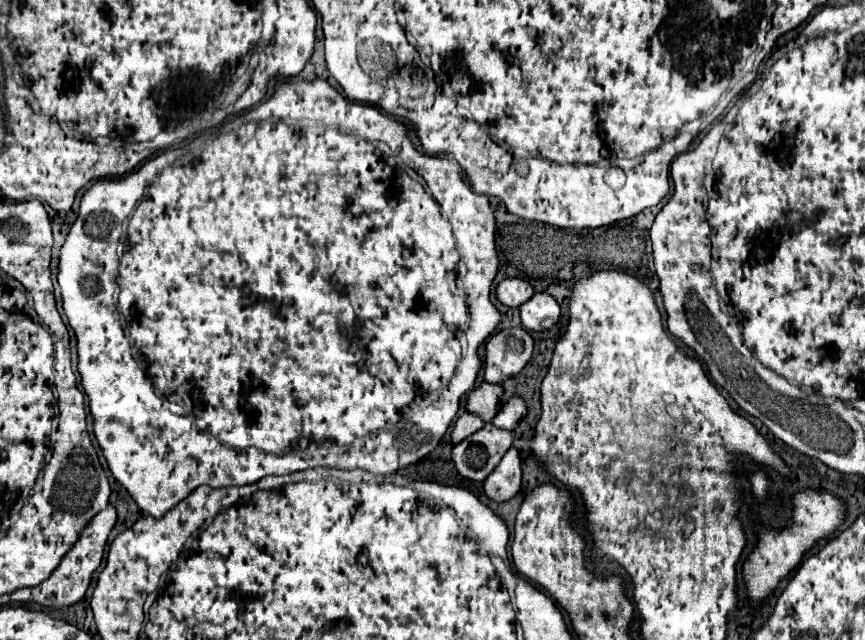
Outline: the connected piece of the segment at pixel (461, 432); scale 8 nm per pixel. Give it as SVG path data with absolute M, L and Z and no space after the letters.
M462 413L462 415L458 417L458 421L454 423L452 433L450 433L450 441L452 441L452 445L460 443L460 441L462 441L462 439L466 439L468 435L472 435L472 433L480 431L482 427L484 427L484 421L480 421L476 415Z

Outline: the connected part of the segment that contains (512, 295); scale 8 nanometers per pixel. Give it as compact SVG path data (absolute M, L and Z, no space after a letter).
M504 279L496 287L496 299L510 309L518 309L524 301L530 299L532 293L534 287L524 279Z

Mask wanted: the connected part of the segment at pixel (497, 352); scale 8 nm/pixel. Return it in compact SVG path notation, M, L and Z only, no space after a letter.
M522 327L502 329L486 339L484 345L484 381L504 383L518 375L530 361L534 341Z

